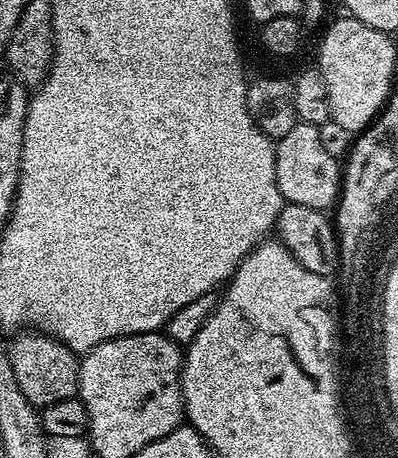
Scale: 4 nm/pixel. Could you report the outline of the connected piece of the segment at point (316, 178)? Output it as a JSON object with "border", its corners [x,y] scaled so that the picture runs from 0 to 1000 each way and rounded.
{"border":[[[749,262],[721,297],[693,303],[691,384],[701,419],[719,443],[761,445],[771,454],[824,461],[849,439],[862,371],[849,347],[834,345],[802,306],[802,275]]]}

